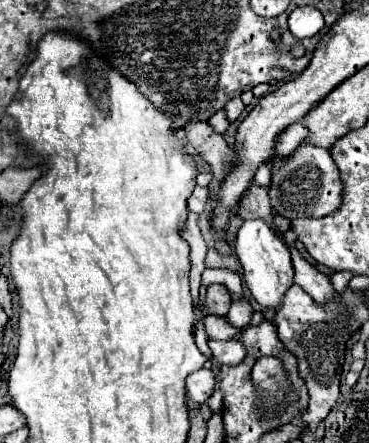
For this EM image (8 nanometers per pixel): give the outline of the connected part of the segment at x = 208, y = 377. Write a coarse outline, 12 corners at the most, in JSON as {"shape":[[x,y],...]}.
{"shape":[[207,368],[187,376],[187,398],[205,404],[215,374]]}

